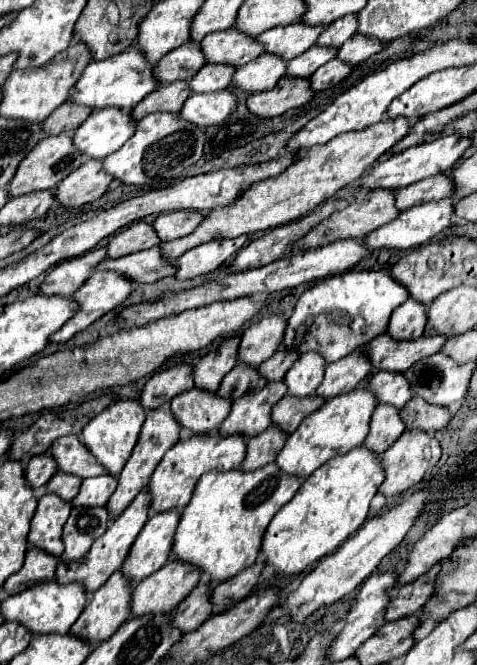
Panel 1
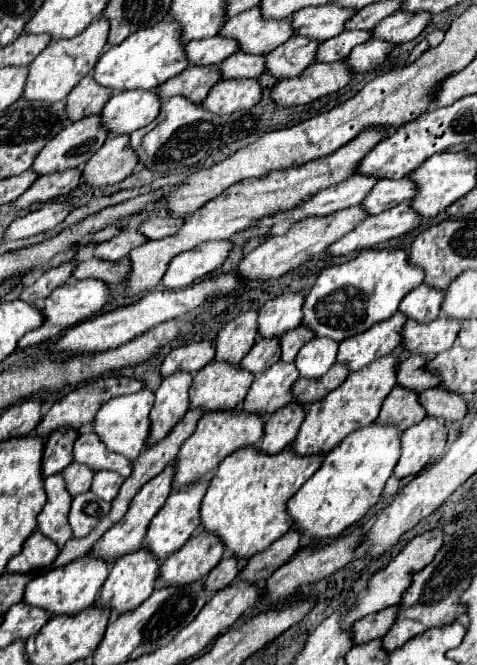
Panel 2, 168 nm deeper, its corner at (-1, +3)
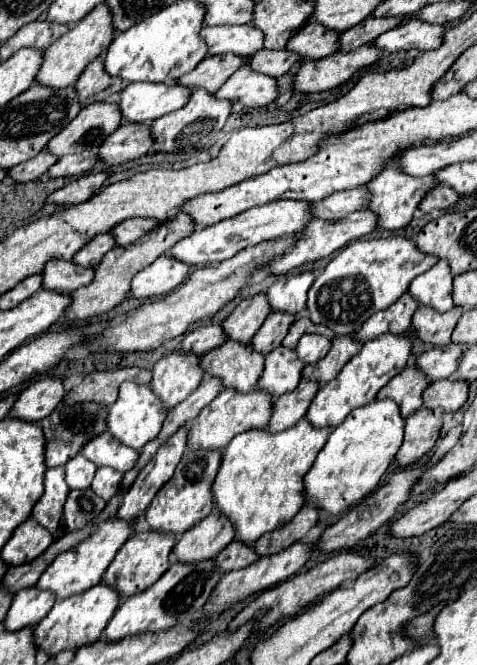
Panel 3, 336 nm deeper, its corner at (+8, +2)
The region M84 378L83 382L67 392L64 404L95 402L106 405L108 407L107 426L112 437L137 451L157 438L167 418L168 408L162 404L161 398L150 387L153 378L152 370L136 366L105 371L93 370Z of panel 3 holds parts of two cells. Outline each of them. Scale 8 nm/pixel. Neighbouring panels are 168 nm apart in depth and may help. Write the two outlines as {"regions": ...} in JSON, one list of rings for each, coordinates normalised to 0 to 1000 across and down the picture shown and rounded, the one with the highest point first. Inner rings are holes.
{"regions":[[[[279,550],[220,558],[195,556],[176,568],[174,574],[140,589],[134,608],[199,605],[229,614],[237,605],[245,603],[256,576],[275,573],[289,579],[314,580],[321,562],[319,556]]],[[[262,573],[249,583],[245,603],[226,614],[224,641],[235,657],[254,668],[294,678],[306,666],[329,659],[350,624],[352,614],[314,580]]]]}

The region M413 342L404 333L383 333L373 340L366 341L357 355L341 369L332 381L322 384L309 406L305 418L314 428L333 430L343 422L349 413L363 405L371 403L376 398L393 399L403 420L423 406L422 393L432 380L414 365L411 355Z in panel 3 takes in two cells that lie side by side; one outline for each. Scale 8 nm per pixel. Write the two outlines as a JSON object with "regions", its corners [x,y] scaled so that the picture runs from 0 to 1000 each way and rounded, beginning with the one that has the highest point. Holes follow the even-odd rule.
{"regions":[[[[811,499],[782,511],[767,513],[757,528],[734,540],[706,567],[675,577],[639,629],[652,639],[658,639],[658,644],[692,647],[706,644],[706,639],[719,635],[744,614],[788,602],[797,585],[853,552],[855,544],[866,540],[862,525],[866,525],[866,514],[851,499],[839,502]]],[[[862,540],[841,561],[797,585],[790,598],[824,600],[836,609],[847,632],[874,615],[883,615],[885,591],[904,576],[906,571],[893,568],[891,562],[868,549],[868,540]]]]}

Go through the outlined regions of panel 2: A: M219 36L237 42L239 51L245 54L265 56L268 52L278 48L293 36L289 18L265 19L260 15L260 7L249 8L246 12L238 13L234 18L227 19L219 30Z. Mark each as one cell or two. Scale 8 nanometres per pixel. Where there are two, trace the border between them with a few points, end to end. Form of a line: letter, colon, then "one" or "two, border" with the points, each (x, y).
A: one

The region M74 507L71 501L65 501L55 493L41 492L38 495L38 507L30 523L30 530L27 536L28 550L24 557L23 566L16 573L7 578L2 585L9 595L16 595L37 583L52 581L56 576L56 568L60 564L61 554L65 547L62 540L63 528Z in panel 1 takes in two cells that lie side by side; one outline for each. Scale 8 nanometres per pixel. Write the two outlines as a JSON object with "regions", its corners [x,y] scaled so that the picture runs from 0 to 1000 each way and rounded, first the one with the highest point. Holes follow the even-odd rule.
{"regions":[[[[82,741],[80,762],[57,806],[59,824],[78,823],[128,839],[136,827],[132,794],[151,762],[149,753],[136,753],[115,741]]],[[[59,824],[44,856],[17,868],[4,881],[19,895],[34,895],[78,877],[109,874],[126,845],[126,838],[115,838],[88,826]]]]}

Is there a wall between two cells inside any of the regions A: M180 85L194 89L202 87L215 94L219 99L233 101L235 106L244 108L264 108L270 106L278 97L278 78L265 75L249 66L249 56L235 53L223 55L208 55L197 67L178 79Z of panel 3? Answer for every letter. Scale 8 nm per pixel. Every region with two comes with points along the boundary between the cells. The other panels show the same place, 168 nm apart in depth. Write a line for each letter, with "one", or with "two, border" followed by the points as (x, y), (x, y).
A: two, border (248, 64), (241, 66), (233, 72), (215, 93)

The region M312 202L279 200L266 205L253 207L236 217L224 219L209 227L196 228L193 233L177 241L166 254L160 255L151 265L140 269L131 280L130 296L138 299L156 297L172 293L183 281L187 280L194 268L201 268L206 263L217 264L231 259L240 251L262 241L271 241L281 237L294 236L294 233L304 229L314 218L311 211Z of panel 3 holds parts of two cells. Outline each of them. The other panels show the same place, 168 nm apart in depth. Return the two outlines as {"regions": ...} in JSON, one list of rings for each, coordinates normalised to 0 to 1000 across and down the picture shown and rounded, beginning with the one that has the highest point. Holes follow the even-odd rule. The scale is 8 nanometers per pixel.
{"regions":[[[[585,301],[530,311],[451,338],[411,343],[405,350],[358,370],[348,383],[403,400],[405,405],[421,403],[432,395],[455,397],[461,392],[484,389],[516,373],[547,367],[549,362],[616,355],[616,350],[637,344],[639,338],[646,338],[648,332],[658,328],[652,307],[654,304],[642,302]]],[[[348,382],[335,383],[317,398],[294,405],[275,421],[273,445],[289,450],[361,441],[392,421],[403,400],[379,395]]]]}

